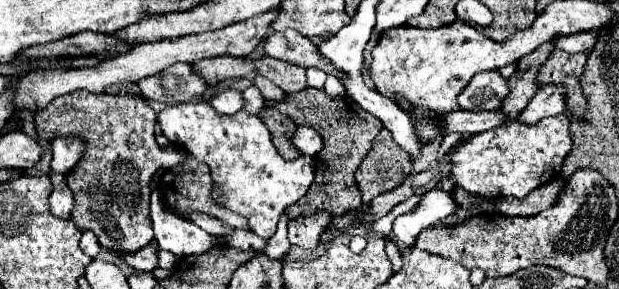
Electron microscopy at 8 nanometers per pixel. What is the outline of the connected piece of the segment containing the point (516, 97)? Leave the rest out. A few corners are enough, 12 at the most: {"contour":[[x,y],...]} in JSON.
{"contour":[[553,36],[525,58],[509,78],[511,92],[501,106],[509,122],[537,94],[537,72],[555,50]]}

